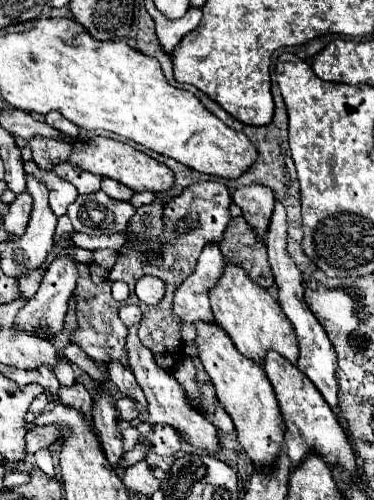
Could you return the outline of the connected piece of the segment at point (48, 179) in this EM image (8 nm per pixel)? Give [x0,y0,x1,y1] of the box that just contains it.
[24,160,78,216]

